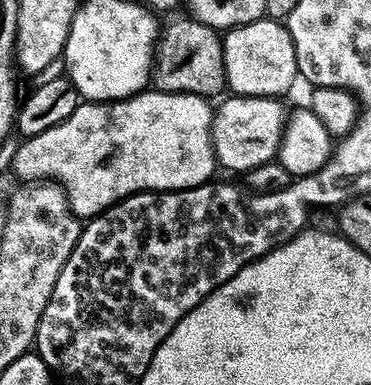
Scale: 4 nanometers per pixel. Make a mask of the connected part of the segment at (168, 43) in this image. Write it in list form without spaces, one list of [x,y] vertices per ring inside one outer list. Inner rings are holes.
[[[185,18],[176,20],[159,33],[152,58],[150,84],[157,92],[189,92],[212,98],[224,83],[224,45],[217,29],[202,22]]]

